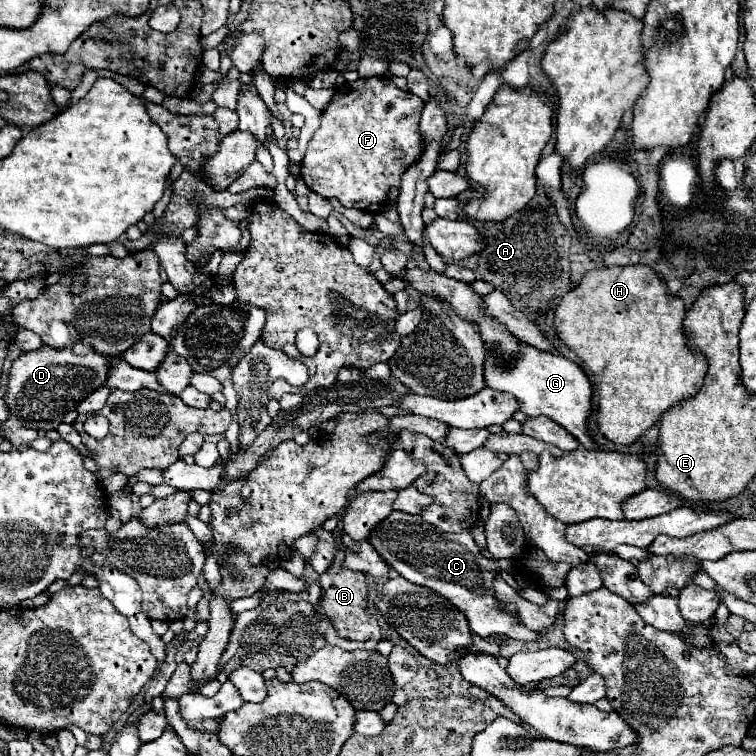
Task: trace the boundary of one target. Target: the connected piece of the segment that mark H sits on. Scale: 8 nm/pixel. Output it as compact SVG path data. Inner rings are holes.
M637 264L621 270L595 268L587 272L581 284L569 290L555 308L553 322L559 340L583 360L591 382L597 388L599 404L595 424L601 434L617 446L633 444L659 422L661 414L695 396L707 372L705 358L687 348L683 334L685 306L681 298L667 296L665 292L667 288L663 280L649 266Z

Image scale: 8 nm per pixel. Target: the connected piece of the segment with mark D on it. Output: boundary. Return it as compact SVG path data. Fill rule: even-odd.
M81 342L65 350L41 346L41 350L23 352L13 360L7 378L3 400L9 408L9 418L1 422L1 436L21 452L27 450L35 438L41 438L49 430L55 430L63 422L65 412L75 410L79 402L89 394L89 390L93 392L97 390L97 386L105 384L107 360L109 358L93 352L91 346Z

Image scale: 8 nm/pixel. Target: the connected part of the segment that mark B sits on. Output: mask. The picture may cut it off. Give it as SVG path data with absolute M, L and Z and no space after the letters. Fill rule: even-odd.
M339 552L335 564L325 574L321 574L323 600L320 601L320 608L315 609L318 631L327 638L329 644L339 646L343 650L359 650L359 648L375 650L377 642L381 640L381 630L379 630L377 618L367 612L365 574L359 574L359 572L343 568L341 560L343 560L343 554ZM320 610L324 615L320 613ZM330 621L335 623L330 623Z

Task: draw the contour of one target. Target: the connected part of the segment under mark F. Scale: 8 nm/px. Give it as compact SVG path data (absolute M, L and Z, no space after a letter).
M359 78L357 82L347 82L335 90L333 100L321 114L321 126L307 144L305 158L301 162L301 178L309 190L331 198L335 196L345 208L357 208L365 212L383 212L387 206L387 188L399 186L401 174L411 166L421 154L419 136L419 116L421 98L397 88L389 78Z

